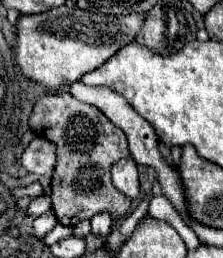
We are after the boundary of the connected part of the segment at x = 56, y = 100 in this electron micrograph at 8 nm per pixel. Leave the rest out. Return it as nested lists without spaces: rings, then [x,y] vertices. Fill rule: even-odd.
[[[68,92],[42,94],[34,104],[30,126],[32,126],[34,132],[44,134],[50,142],[56,144],[58,160],[56,160],[56,168],[54,168],[54,174],[52,174],[52,210],[54,210],[56,218],[60,220],[60,224],[74,226],[82,220],[90,220],[98,212],[110,212],[112,218],[120,218],[120,216],[128,214],[128,208],[130,208],[132,200],[128,196],[120,194],[112,186],[112,180],[110,180],[110,168],[118,160],[130,156],[128,142],[126,142],[124,132],[120,128],[116,128],[96,106],[78,102]]]

